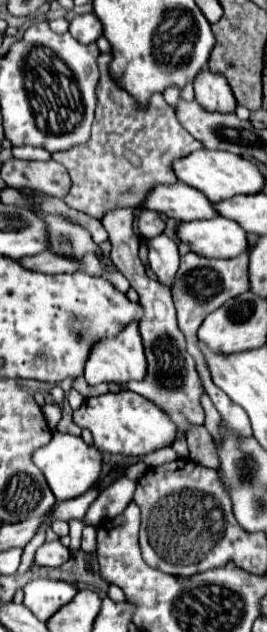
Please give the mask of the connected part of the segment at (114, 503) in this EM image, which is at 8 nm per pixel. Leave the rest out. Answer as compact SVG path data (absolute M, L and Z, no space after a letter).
M117 478L111 486L103 488L99 492L99 496L95 498L95 502L89 506L89 510L83 518L85 524L97 526L97 524L121 514L125 510L125 506L133 500L135 488L137 488L137 482L133 482L129 478Z

